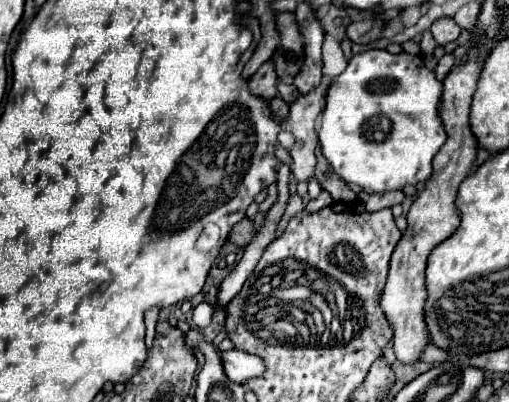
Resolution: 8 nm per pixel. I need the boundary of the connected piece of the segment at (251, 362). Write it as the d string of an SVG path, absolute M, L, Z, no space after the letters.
M221 351L221 363L225 375L233 383L245 383L251 377L259 377L265 371L265 363L261 357L251 355L247 351Z

